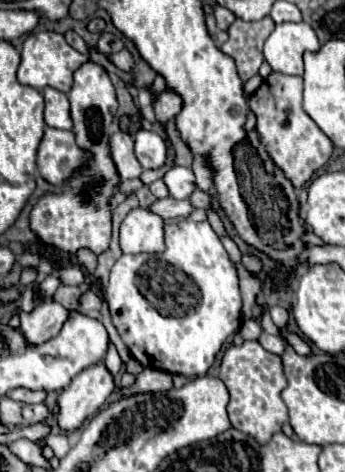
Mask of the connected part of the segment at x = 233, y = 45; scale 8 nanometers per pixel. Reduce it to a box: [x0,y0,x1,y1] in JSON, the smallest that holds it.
[220,17,274,83]

